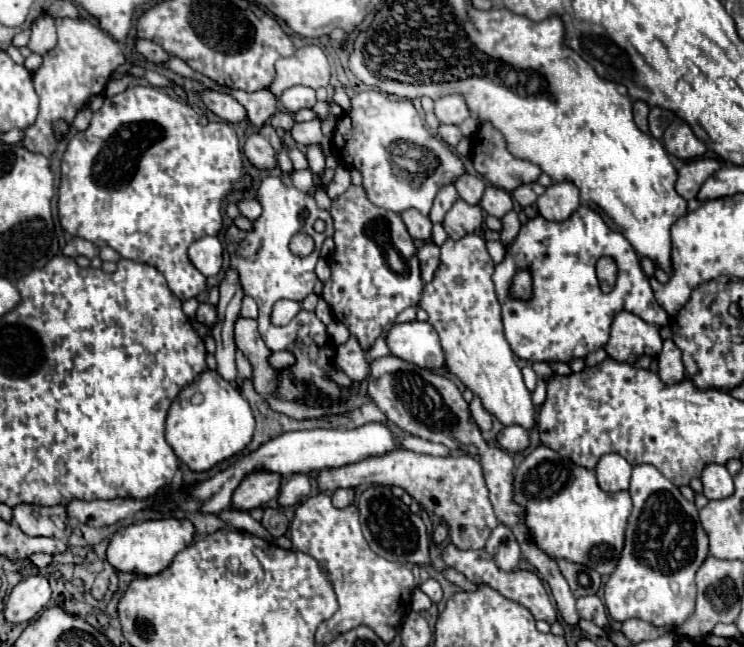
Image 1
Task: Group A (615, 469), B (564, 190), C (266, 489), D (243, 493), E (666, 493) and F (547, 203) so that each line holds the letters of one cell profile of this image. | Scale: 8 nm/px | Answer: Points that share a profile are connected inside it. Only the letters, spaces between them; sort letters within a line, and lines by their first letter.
A
B F
C D
E

